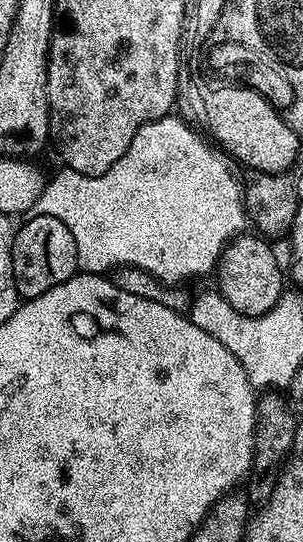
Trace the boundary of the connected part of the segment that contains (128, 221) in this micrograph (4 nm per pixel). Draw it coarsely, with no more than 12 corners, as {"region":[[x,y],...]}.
{"region":[[178,116],[29,213],[78,270],[213,275],[247,229],[231,163]]}

